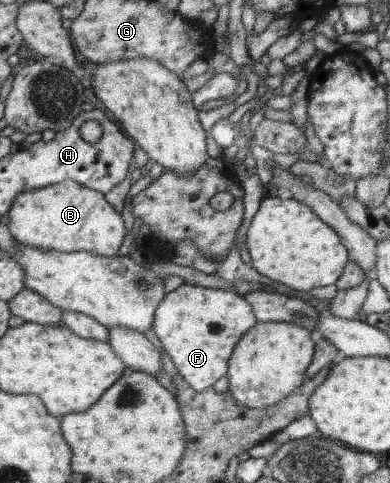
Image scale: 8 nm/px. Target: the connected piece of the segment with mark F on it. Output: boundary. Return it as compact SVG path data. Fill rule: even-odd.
M183 284L167 293L158 305L152 330L161 341L161 350L167 352L184 381L197 391L212 387L217 380L226 376L228 362L235 345L238 344L243 334L257 324L253 308L235 290Z

